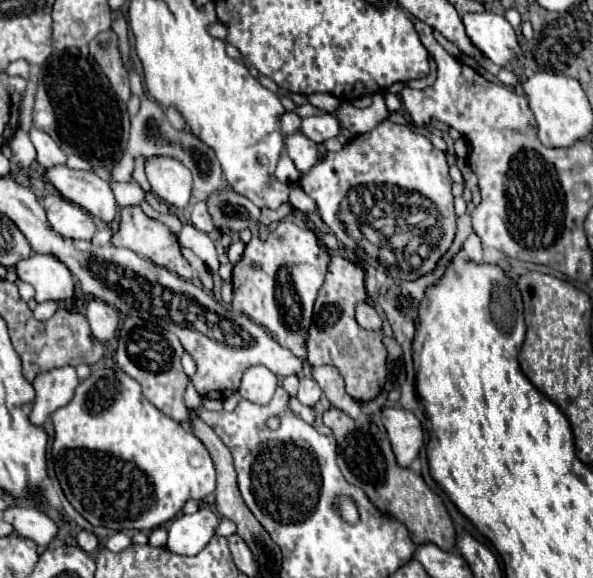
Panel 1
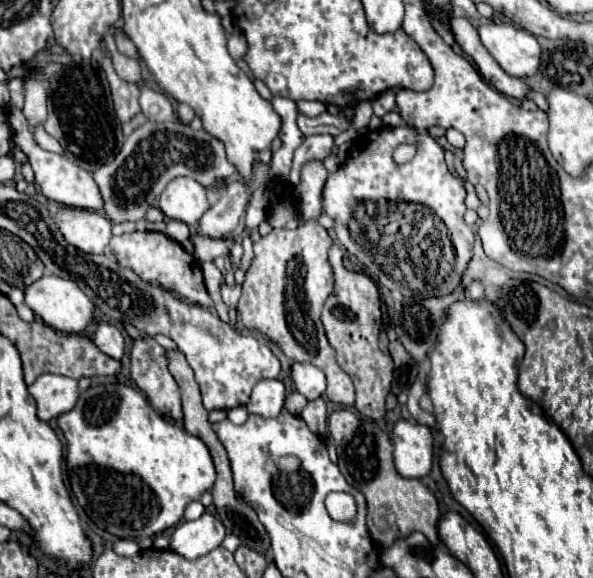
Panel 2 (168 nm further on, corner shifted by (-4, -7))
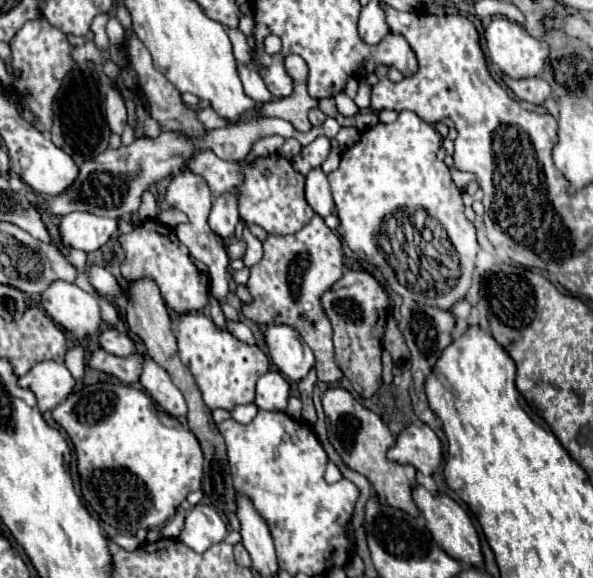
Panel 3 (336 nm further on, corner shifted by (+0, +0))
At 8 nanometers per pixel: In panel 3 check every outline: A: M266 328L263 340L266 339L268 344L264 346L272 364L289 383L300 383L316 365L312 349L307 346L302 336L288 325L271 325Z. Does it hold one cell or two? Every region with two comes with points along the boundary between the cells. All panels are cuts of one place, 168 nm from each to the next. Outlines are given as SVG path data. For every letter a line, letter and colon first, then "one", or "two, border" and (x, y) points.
A: one

